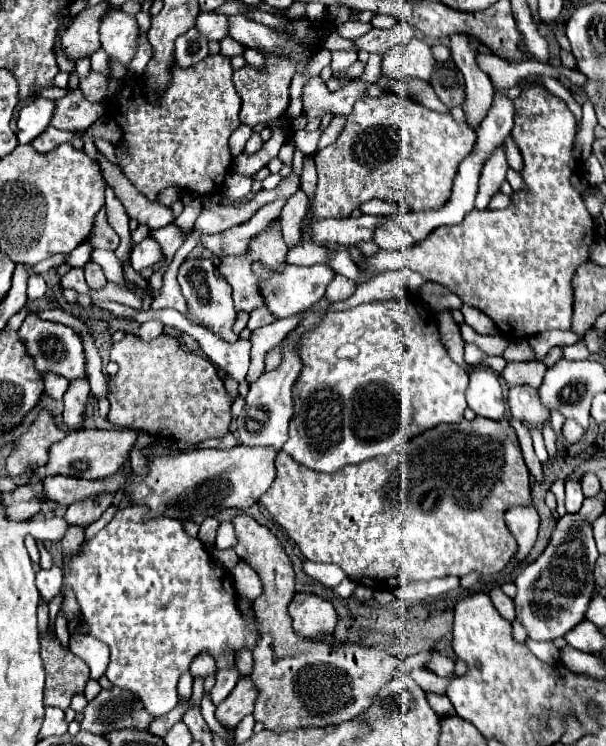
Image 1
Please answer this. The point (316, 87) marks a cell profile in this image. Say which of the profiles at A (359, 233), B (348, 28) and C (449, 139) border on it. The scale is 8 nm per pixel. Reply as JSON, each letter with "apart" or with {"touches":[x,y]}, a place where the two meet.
{"A":"apart","B":"apart","C":{"touches":[355,103]}}

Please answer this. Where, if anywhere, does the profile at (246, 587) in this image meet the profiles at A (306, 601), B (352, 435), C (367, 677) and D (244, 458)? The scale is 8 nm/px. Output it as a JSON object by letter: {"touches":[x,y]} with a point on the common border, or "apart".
{"A":"apart","B":"apart","C":{"touches":[257,574]},"D":"apart"}

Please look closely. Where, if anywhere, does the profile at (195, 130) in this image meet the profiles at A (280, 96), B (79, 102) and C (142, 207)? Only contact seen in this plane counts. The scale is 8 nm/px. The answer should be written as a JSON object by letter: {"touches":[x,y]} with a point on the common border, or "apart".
{"A":{"touches":[238,95]},"B":{"touches":[104,109]},"C":{"touches":[135,185]}}

